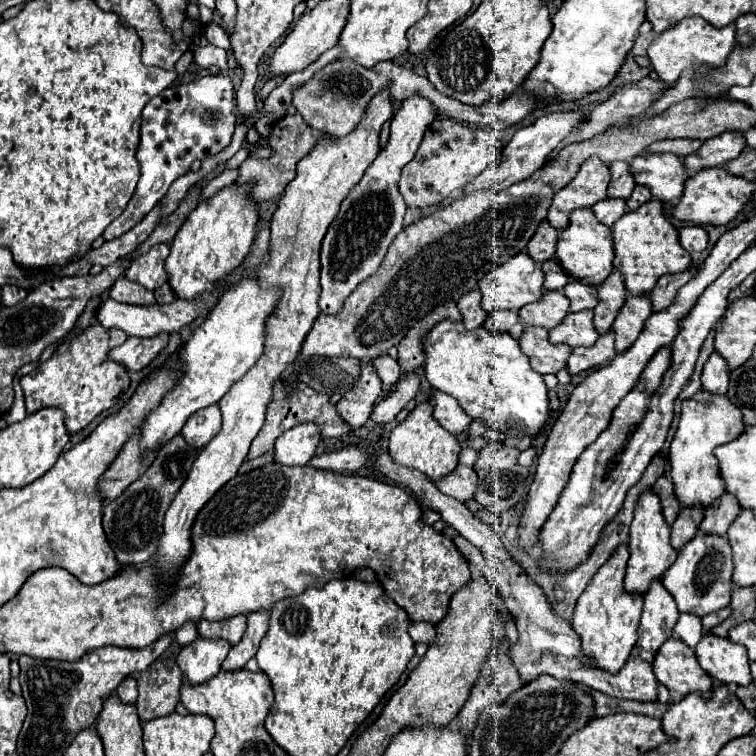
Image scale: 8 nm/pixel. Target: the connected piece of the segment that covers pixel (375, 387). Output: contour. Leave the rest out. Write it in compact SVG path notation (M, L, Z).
M361 362L359 380L353 384L349 392L343 394L343 398L337 404L337 410L343 416L343 420L351 426L351 430L357 430L371 416L379 396L381 396L381 380L377 376L373 362Z

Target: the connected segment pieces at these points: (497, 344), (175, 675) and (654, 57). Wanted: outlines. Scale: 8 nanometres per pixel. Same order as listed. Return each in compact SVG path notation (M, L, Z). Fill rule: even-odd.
M443 320L425 340L423 368L433 386L433 416L447 432L465 434L473 420L485 422L487 428L493 428L507 438L535 438L541 432L549 418L547 388L541 374L531 368L515 338L489 332L483 326L469 332L463 328L463 322Z
M175 658L155 660L139 676L137 714L141 720L153 720L175 712L179 702L179 688L183 684L183 672L175 664Z
M699 16L683 18L679 24L667 28L661 32L647 48L647 56L653 64L653 70L659 74L659 78L671 86L679 80L681 72L689 66L723 66L731 50L735 48L735 24L727 24L723 28L715 28L709 22L705 22Z

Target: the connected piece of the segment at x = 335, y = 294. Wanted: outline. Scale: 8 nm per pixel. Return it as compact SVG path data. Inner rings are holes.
M411 96L411 100L405 100L391 120L389 142L371 162L361 182L341 202L341 210L329 226L329 232L325 234L321 244L321 314L341 312L345 298L365 278L377 272L383 256L387 254L389 244L403 230L403 216L407 212L407 206L403 202L403 196L399 194L397 182L403 166L413 160L421 138L433 120L435 108L429 100L423 100L421 96Z

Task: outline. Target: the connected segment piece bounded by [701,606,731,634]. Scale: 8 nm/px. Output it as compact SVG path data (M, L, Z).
M727 606L727 608L723 608L723 610L715 612L715 614L707 614L707 616L703 616L703 618L701 618L701 624L703 624L703 630L705 630L703 634L709 634L711 628L719 626L719 624L729 616L729 612L731 612L731 608Z

